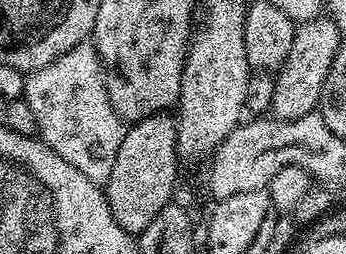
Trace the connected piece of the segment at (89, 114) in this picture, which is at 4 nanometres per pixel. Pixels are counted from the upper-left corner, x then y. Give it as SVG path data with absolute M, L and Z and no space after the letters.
M83 43L68 51L64 56L57 57L48 67L39 69L37 73L31 73L26 77L26 92L24 100L28 107L32 107L38 124L38 137L46 142L46 146L60 159L72 163L76 171L88 175L92 183L104 187L109 183L112 167L115 166L116 155L120 150L124 134L124 122L116 115L116 111L110 102L110 96L106 93L107 78L104 76L104 66L98 59L98 52L93 44Z

